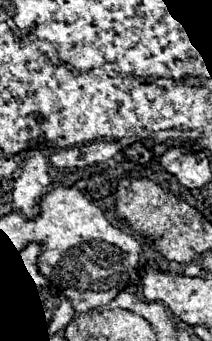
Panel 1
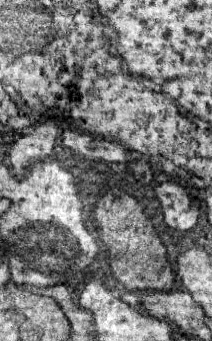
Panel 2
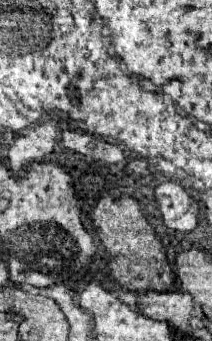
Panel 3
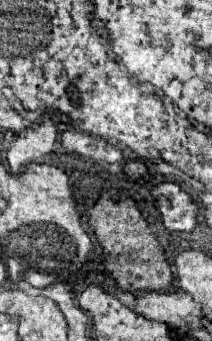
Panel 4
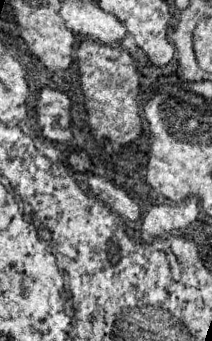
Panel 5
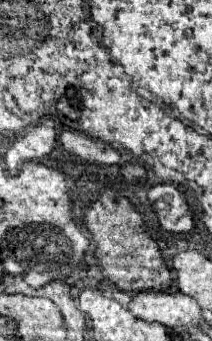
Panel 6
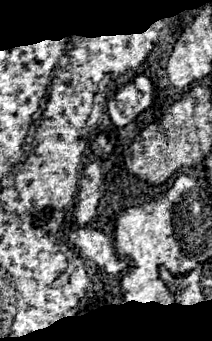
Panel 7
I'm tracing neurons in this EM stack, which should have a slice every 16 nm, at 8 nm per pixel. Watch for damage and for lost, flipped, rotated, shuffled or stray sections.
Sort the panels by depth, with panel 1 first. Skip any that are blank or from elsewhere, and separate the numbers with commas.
1, 2, 3, 4, 5, 6, 7

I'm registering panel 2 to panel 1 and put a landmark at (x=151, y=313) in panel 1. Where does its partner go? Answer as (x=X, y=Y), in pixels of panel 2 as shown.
(x=77, y=317)

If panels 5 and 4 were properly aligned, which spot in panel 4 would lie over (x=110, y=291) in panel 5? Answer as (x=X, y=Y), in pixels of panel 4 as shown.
(x=64, y=58)

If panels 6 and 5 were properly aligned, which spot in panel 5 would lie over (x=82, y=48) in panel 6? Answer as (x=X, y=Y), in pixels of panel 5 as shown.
(x=90, y=294)

